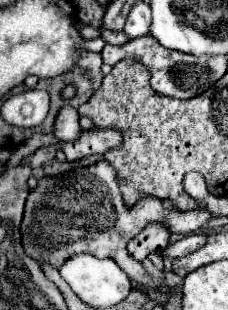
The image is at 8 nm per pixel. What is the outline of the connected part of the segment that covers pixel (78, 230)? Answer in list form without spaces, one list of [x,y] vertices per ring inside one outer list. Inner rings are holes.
[[[102,159],[94,165],[78,167],[58,177],[42,177],[38,181],[38,187],[32,189],[26,199],[22,243],[28,257],[36,259],[38,263],[48,263],[56,269],[60,269],[66,259],[80,253],[90,253],[98,259],[110,257],[122,269],[126,269],[132,279],[150,287],[152,279],[148,277],[148,273],[126,251],[128,241],[134,239],[134,235],[140,233],[144,227],[148,227],[148,223],[163,223],[171,233],[190,235],[198,231],[210,217],[210,211],[179,212],[164,209],[162,201],[154,197],[142,199],[132,209],[126,209],[114,169]]]

